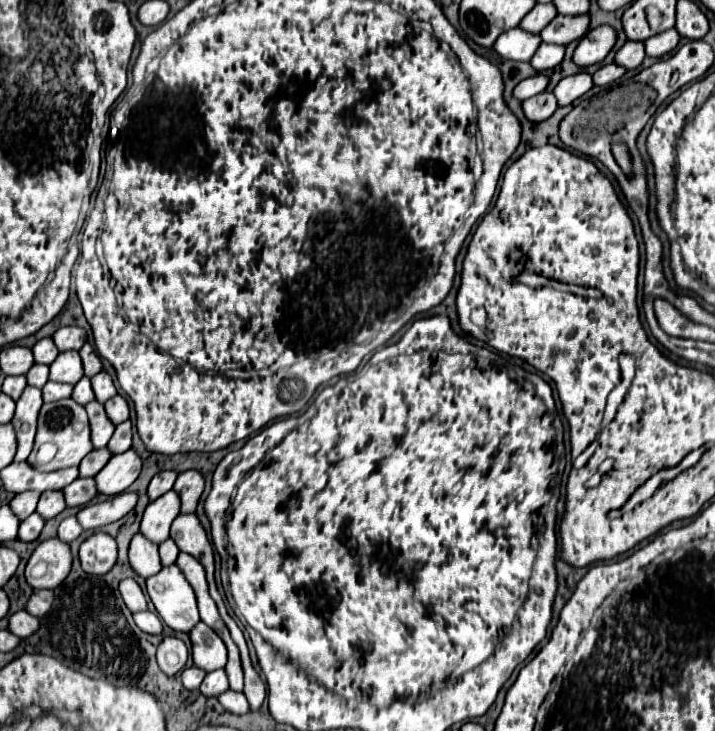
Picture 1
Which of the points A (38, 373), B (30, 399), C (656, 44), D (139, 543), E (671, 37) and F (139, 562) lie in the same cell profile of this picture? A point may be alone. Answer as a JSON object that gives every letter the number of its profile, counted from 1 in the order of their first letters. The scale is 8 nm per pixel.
{"A":1,"B":2,"C":3,"D":4,"E":3,"F":4}

